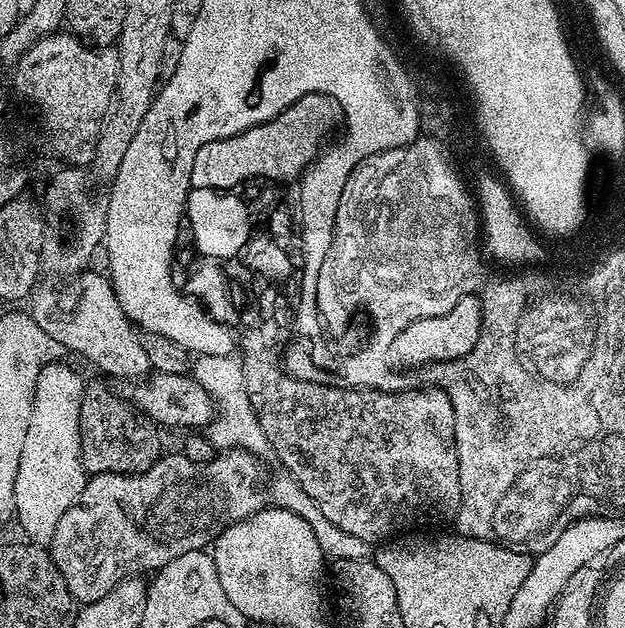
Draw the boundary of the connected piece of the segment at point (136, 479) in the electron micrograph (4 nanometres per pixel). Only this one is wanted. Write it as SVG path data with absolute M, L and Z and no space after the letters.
M236 449L214 454L213 459L206 463L191 461L184 453L177 453L177 455L165 453L162 454L155 465L151 465L151 469L147 469L138 475L103 473L102 475L86 478L83 493L77 499L77 503L71 505L71 509L67 509L67 513L63 513L63 517L59 517L59 525L55 525L53 538L47 544L48 553L58 567L59 573L63 575L63 580L67 583L67 589L70 590L78 604L94 603L99 601L99 597L111 593L111 589L115 589L115 585L121 582L122 579L132 576L134 573L145 573L141 571L156 572L158 567L167 565L167 561L175 561L175 557L183 557L183 553L208 548L218 535L225 533L228 527L235 527L239 521L248 519L250 515L266 506L267 479L261 476L261 463L262 460L258 456L252 455L250 451L238 451Z

